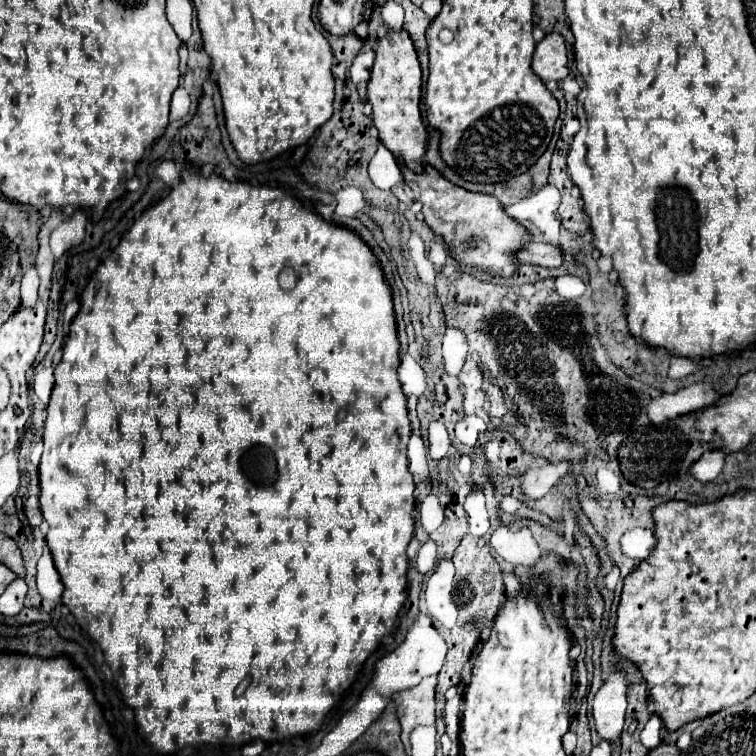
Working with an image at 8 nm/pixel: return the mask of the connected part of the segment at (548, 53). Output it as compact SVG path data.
M550 32L542 42L538 42L532 58L532 68L544 82L560 82L568 76L568 52L564 38L558 32Z

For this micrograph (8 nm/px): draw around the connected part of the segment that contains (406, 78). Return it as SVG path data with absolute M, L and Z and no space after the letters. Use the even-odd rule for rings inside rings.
M404 30L388 32L376 46L376 62L368 82L368 102L372 106L372 122L378 130L380 142L384 142L384 146L396 158L400 158L410 170L416 172L422 172L424 168L422 162L430 138L420 116L420 86L422 72L410 36Z

